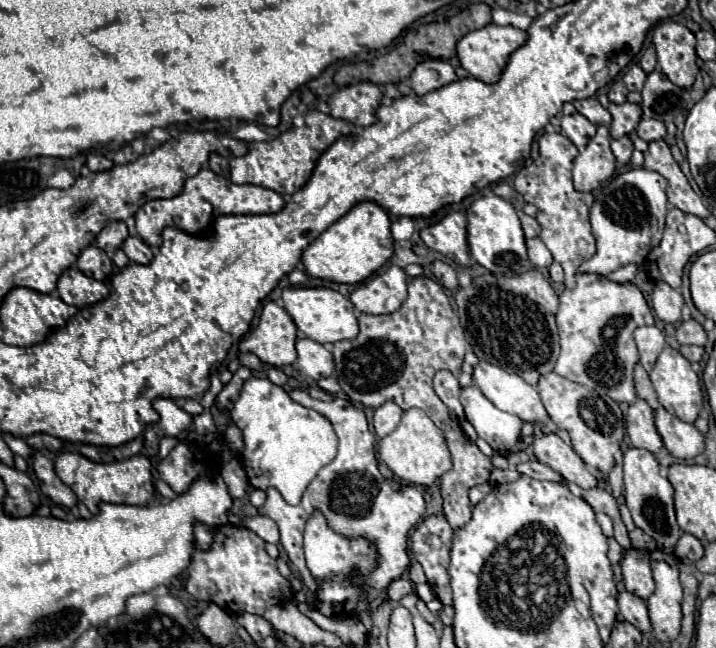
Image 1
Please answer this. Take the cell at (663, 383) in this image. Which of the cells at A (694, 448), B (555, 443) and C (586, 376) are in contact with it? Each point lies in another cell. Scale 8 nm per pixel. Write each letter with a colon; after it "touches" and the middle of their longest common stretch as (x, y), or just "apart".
A: touches (676, 415)
B: apart
C: apart

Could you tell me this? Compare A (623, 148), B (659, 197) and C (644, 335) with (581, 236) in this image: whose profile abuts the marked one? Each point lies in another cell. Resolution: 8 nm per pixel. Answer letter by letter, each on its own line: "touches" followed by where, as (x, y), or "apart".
A: apart
B: touches (591, 233)
C: apart

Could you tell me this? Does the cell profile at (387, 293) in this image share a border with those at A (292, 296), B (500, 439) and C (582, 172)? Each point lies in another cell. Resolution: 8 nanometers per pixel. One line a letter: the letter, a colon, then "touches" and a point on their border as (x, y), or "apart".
A: touches (353, 304)
B: apart
C: apart

